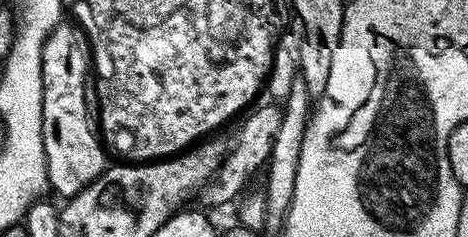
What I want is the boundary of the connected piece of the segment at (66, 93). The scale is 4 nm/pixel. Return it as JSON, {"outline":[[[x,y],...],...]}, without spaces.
{"outline":[[[62,23],[51,31],[43,46],[43,151],[47,159],[49,189],[57,192],[61,199],[68,199],[93,180],[100,177],[107,168],[106,146],[98,130],[89,126],[89,97],[85,94],[85,80],[89,77],[89,49],[85,37],[73,25]]]}

